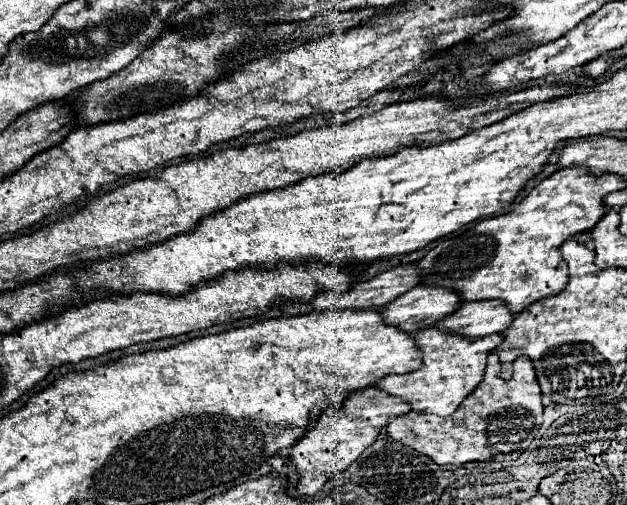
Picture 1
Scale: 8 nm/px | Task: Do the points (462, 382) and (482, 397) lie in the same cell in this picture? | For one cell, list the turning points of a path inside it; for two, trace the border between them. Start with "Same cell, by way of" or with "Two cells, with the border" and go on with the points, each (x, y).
Two cells, with the border (456, 412), (456, 409), (460, 407), (464, 399), (467, 399), (468, 395), (471, 395), (476, 390), (476, 387), (480, 386), (487, 366)

